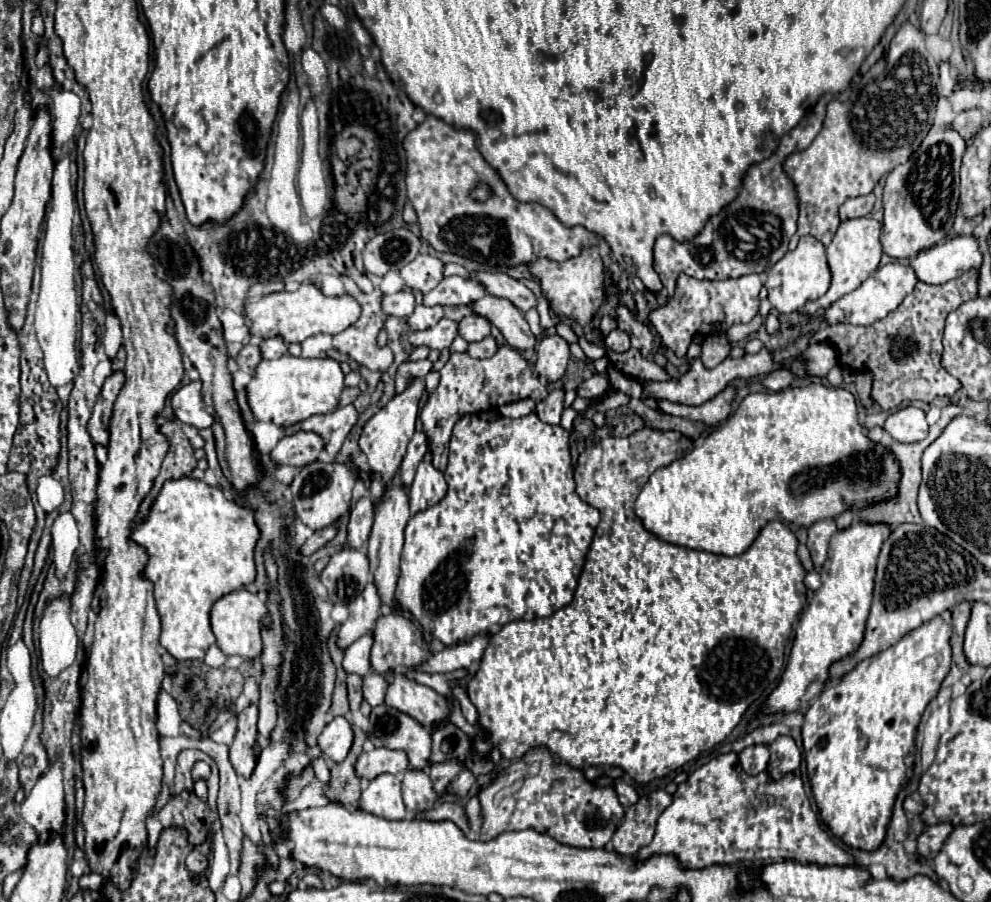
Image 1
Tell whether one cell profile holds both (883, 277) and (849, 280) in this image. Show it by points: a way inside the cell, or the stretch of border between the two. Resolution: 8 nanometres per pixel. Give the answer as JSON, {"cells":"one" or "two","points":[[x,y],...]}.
{"cells":"two","points":[[822,312],[828,309],[834,302],[840,300],[842,296],[856,290],[879,267]]}

